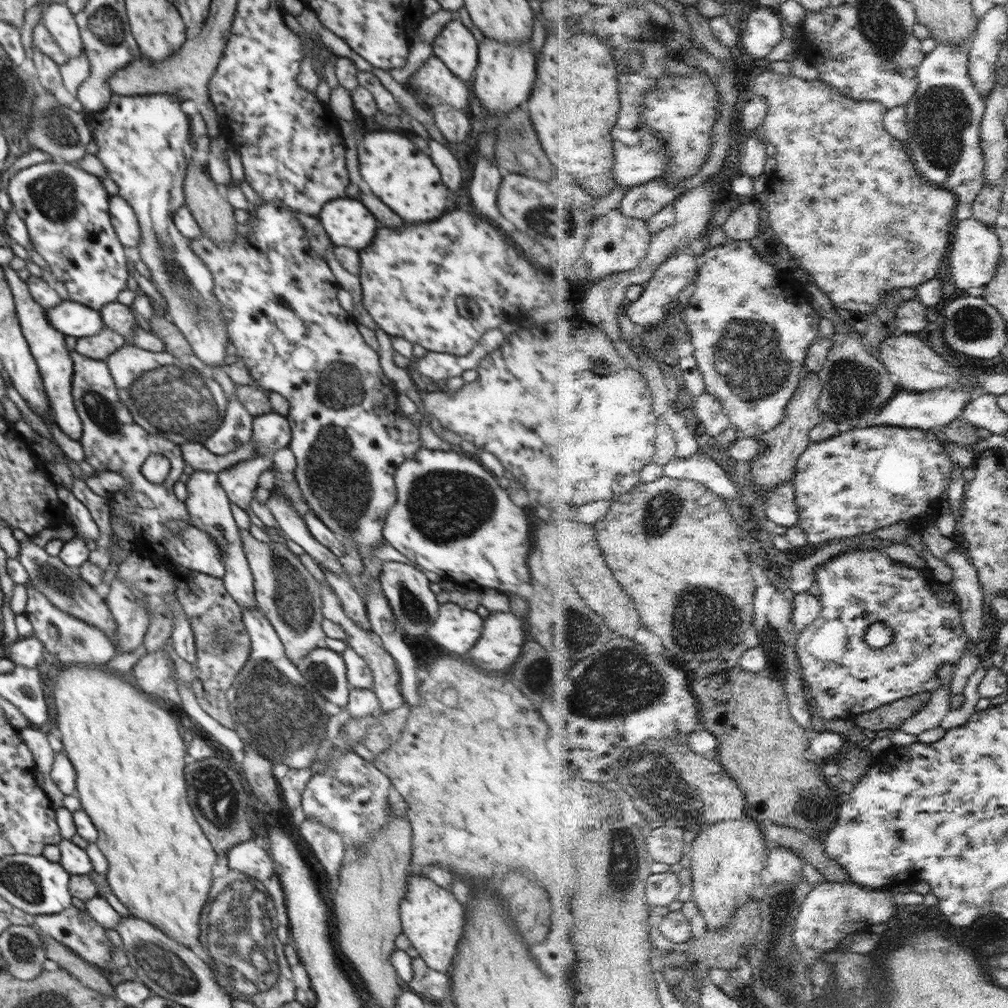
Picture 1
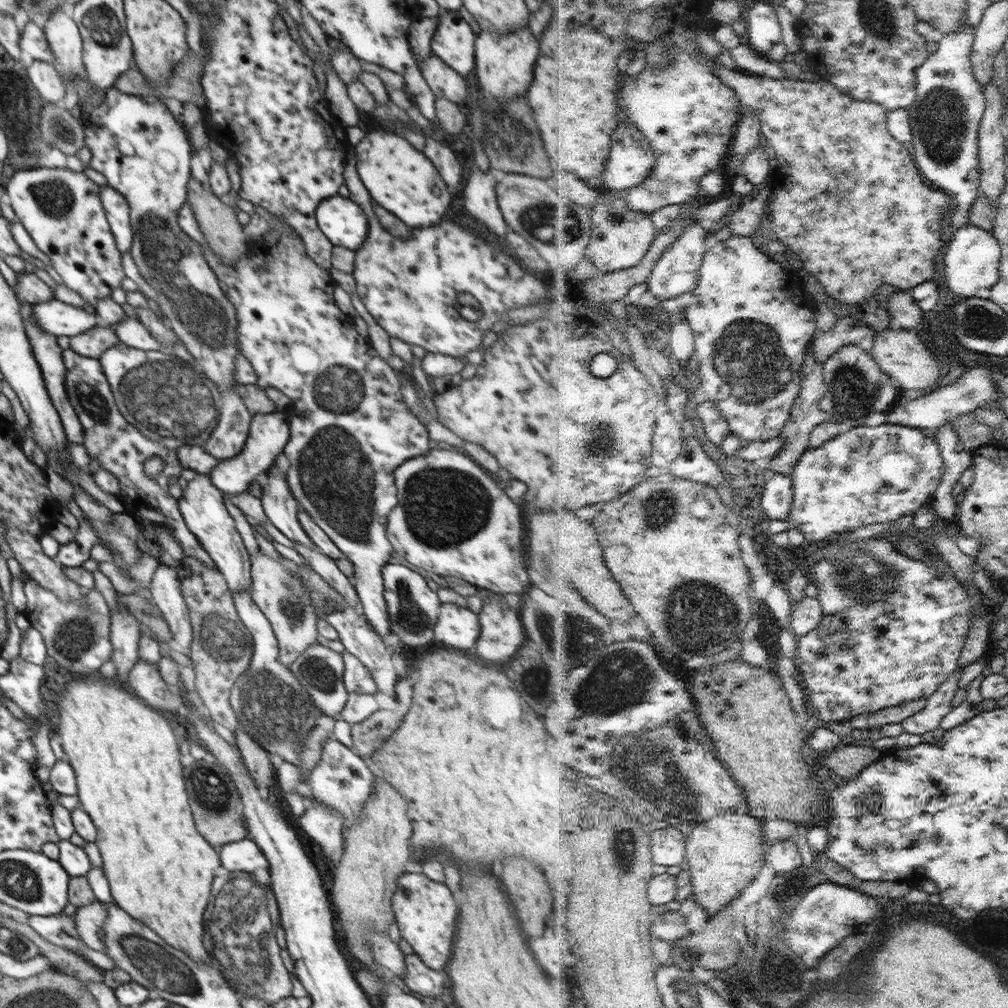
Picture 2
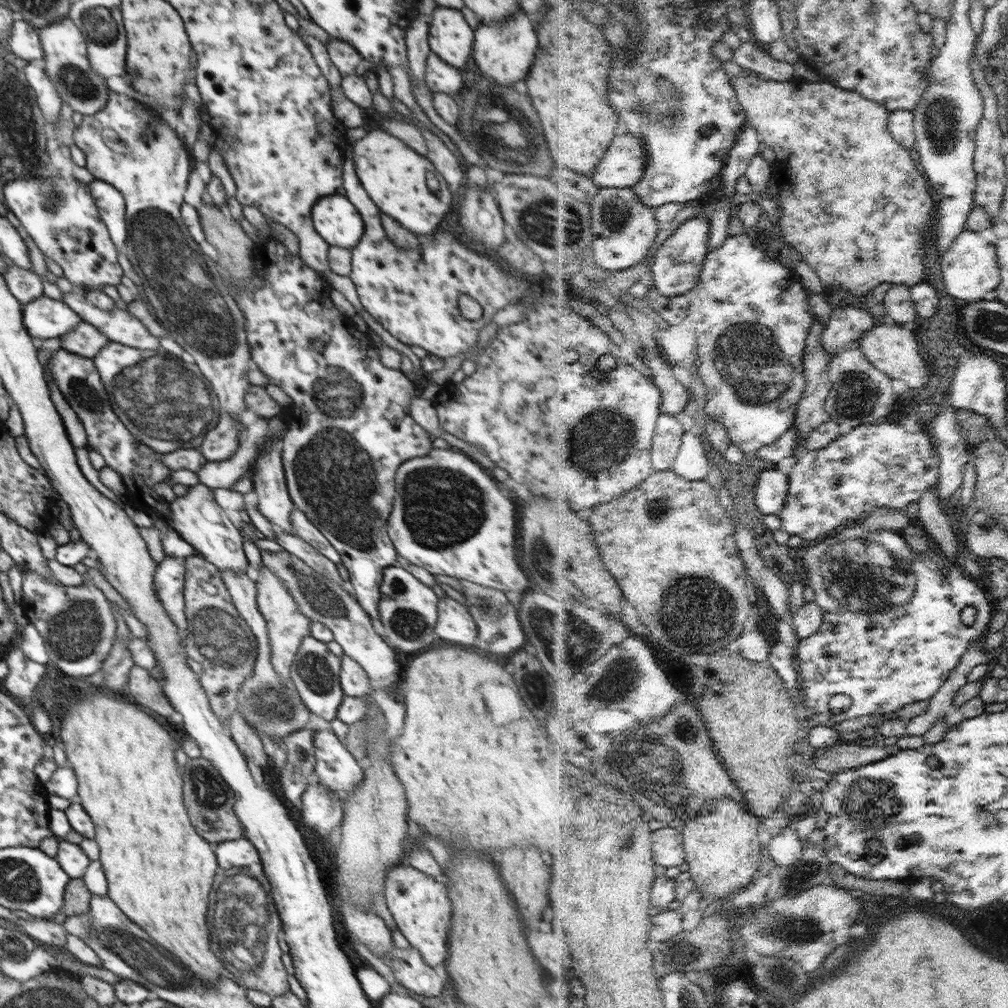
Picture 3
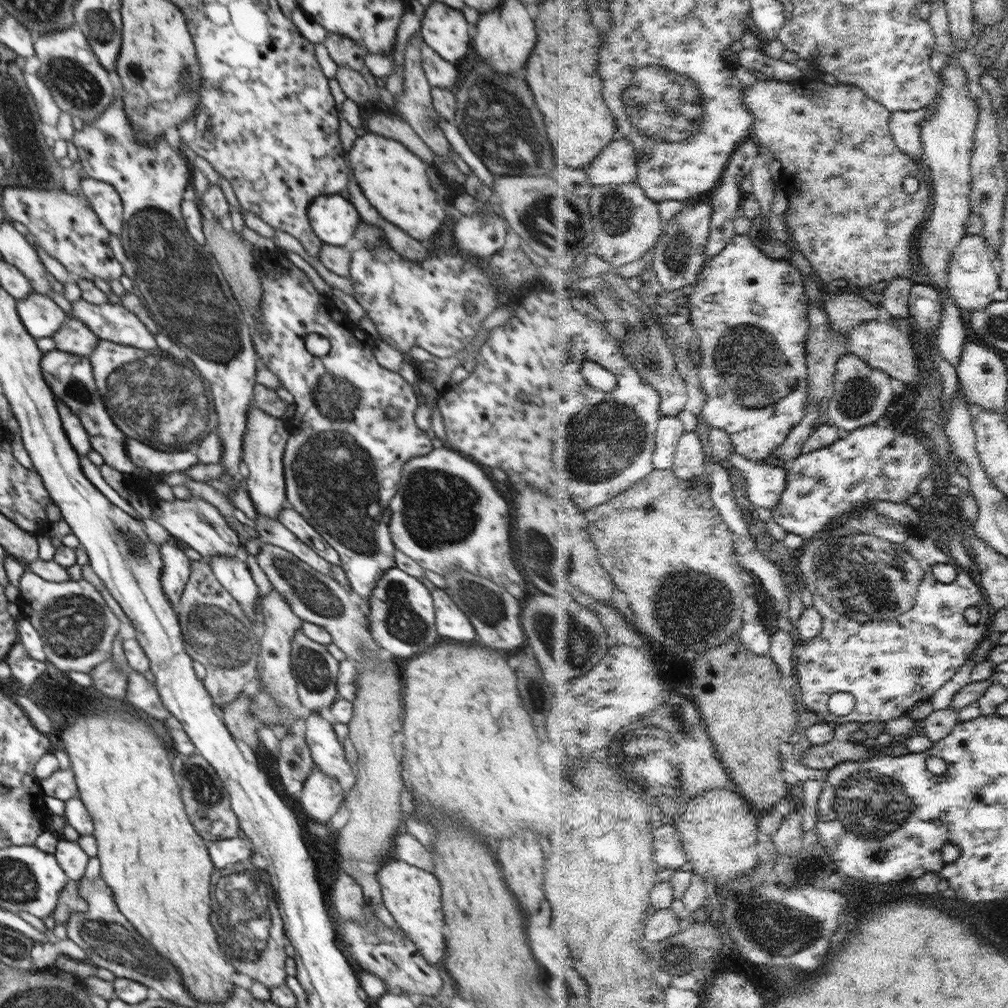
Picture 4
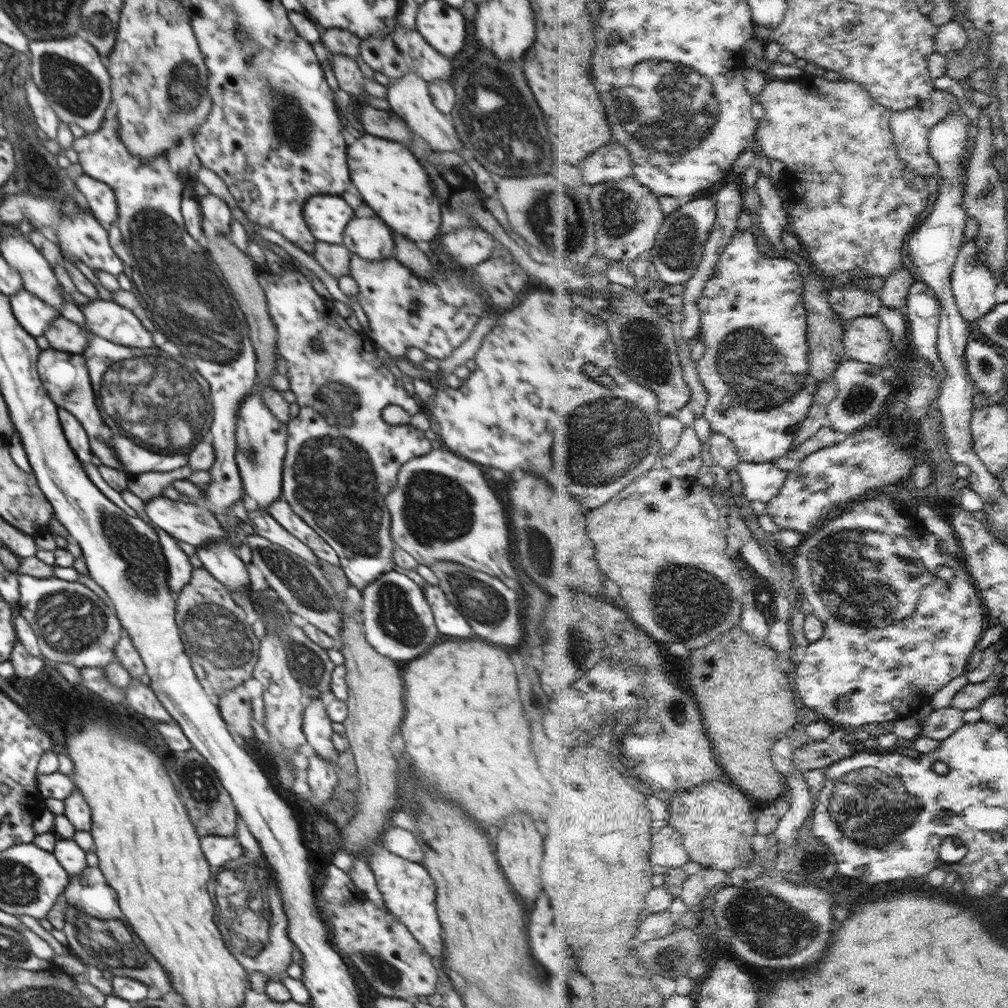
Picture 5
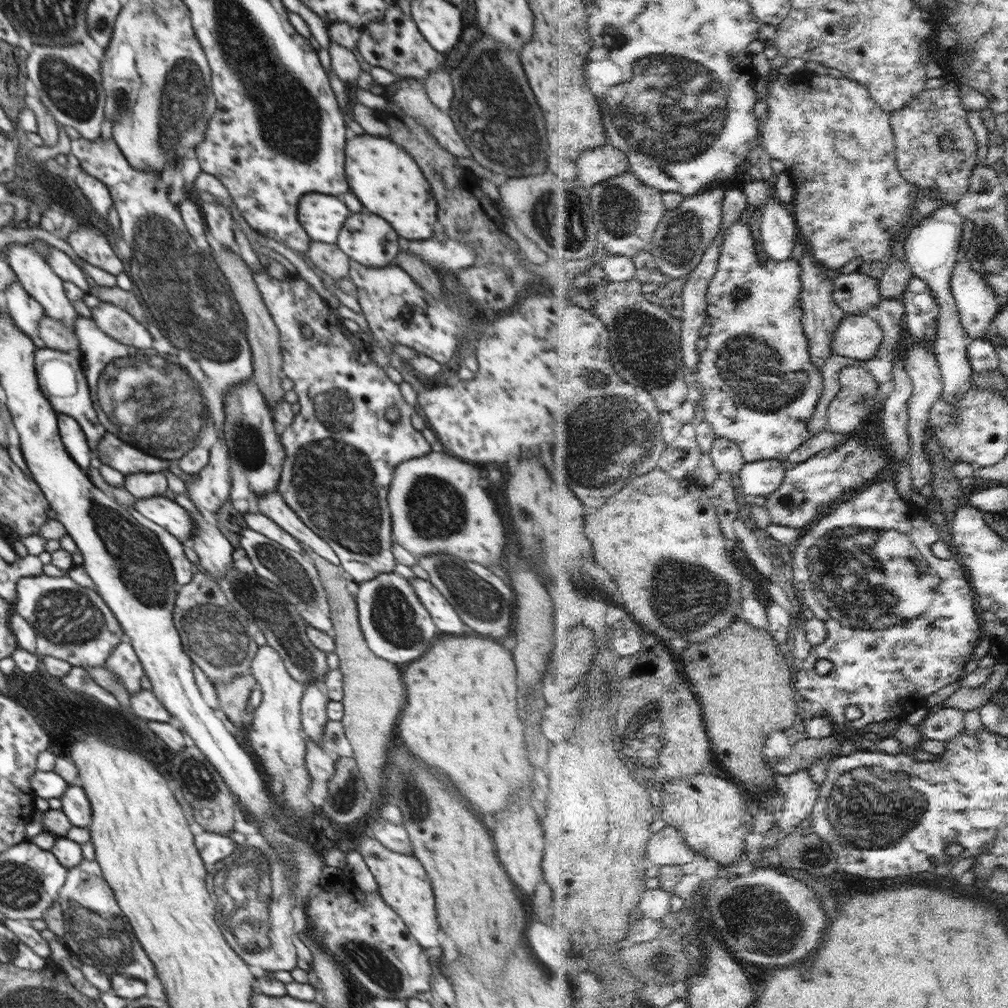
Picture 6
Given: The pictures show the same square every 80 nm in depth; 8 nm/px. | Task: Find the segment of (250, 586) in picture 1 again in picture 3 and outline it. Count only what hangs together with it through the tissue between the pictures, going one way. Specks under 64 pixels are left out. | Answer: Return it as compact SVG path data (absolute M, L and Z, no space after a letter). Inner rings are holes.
M199 482L189 487L185 495L176 497L170 506L171 511L169 514L164 514L164 518L174 531L196 550L199 556L219 571L234 571L234 573L246 571L249 564L243 550L241 532L234 527L224 509L216 503L210 487Z

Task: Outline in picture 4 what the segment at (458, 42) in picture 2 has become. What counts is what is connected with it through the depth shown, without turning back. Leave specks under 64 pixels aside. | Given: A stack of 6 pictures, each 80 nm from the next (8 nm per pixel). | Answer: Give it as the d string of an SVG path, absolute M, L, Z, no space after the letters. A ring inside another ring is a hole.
M433 1L425 10L420 34L434 52L455 64L466 56L472 30L461 10Z

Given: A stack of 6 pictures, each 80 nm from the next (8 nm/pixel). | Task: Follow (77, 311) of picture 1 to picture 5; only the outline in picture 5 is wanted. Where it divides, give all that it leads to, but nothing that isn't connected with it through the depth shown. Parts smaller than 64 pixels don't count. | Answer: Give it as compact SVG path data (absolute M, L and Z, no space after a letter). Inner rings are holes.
M24 288L16 294L10 294L9 299L16 320L32 337L43 336L47 326L59 317L59 312L53 309L53 306L47 305L42 299Z

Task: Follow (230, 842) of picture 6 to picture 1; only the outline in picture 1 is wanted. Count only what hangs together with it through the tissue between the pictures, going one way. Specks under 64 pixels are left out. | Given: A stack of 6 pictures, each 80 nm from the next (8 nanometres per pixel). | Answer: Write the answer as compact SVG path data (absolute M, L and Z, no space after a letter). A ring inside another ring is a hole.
M252 840L233 846L226 856L230 869L244 872L260 881L275 875L274 863L268 851L258 847Z

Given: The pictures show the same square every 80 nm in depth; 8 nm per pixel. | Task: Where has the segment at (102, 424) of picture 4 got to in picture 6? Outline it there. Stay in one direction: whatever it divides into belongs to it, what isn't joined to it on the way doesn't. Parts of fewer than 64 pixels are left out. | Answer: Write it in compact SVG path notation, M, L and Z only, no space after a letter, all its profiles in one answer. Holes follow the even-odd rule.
M37 348L35 352L35 371L39 388L50 401L52 408L57 413L71 416L82 427L87 438L88 446L94 454L99 440L107 433L104 426L98 421L96 411L92 407L89 384L82 365L79 349L70 352L60 352L51 348Z

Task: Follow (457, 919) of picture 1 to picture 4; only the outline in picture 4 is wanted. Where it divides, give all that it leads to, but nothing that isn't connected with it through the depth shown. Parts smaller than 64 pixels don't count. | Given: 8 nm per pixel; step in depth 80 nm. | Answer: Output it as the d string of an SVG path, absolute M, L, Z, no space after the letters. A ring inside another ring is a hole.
M395 857L385 859L381 869L376 872L377 881L381 886L384 906L392 914L403 932L431 964L442 960L447 954L444 946L445 914L443 911L441 884L436 875L412 866Z

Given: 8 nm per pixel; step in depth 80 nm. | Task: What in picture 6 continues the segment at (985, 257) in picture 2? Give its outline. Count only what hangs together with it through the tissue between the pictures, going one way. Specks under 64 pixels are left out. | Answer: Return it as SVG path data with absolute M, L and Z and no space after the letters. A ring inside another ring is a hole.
M967 249L965 259L959 261L953 274L953 291L969 335L972 339L988 338L994 319L998 316L999 294L983 274L974 270L968 260Z

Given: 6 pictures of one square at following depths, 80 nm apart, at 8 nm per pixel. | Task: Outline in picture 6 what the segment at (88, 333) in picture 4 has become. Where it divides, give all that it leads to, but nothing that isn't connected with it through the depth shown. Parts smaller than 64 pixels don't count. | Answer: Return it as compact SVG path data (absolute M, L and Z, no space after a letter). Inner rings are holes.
M46 316L39 322L38 336L44 341L46 347L60 352L70 352L79 349L80 346L72 327Z

